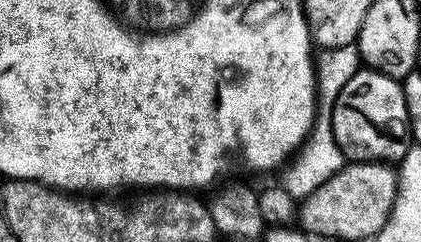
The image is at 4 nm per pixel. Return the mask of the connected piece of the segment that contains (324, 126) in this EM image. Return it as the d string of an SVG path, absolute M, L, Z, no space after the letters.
M353 45L330 47L316 52L315 114L312 116L312 126L309 128L304 142L297 147L292 158L284 164L283 170L285 169L285 172L279 179L280 186L285 187L287 193L291 193L294 201L303 200L311 193L315 193L315 189L319 189L319 185L323 185L323 181L335 177L335 173L339 173L339 169L347 162L344 153L341 152L335 141L333 106L343 85L347 85L347 81L351 81L351 77L361 66L361 57L357 54L356 46Z

